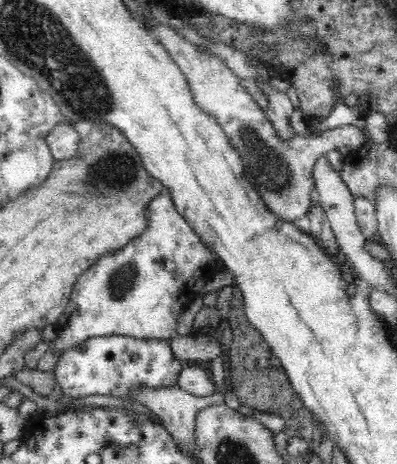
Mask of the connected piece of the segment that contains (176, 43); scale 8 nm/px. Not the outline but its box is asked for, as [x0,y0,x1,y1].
[151,28,366,224]

